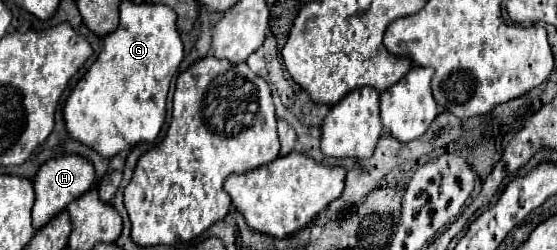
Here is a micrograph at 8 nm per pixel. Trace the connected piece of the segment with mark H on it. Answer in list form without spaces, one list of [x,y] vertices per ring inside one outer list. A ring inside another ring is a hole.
[[[61,155],[43,163],[33,179],[33,187],[37,193],[37,199],[33,205],[33,227],[41,229],[43,225],[47,225],[55,215],[65,211],[73,199],[87,193],[93,187],[93,181],[95,181],[93,165],[79,155]]]

